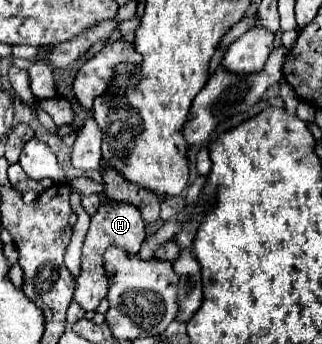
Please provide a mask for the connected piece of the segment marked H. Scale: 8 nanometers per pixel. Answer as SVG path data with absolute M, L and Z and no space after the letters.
M79 177L71 181L71 187L79 189L84 195L98 194L100 197L99 209L95 215L91 215L91 225L83 243L83 257L81 257L81 273L77 277L77 289L75 289L75 301L85 309L85 311L95 311L101 299L107 297L109 291L109 275L103 265L103 255L109 247L119 247L127 251L127 255L137 255L143 239L145 239L145 223L141 219L141 213L135 205L131 203L119 203L111 201L105 192L104 186L93 179Z

